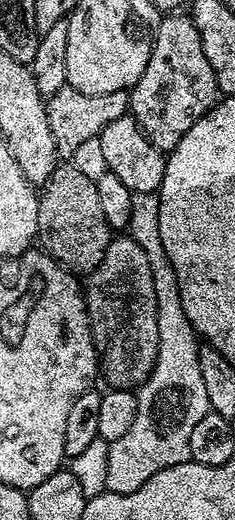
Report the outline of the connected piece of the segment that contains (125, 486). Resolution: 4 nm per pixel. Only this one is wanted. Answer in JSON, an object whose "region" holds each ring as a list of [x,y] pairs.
{"region":[[[137,192],[132,195],[132,210],[129,213],[129,235],[145,250],[145,258],[149,258],[149,266],[153,274],[153,294],[157,298],[157,362],[149,374],[149,378],[137,390],[137,418],[133,418],[133,426],[122,438],[110,441],[109,470],[105,470],[105,489],[117,494],[133,494],[153,478],[153,474],[161,474],[169,466],[185,464],[191,460],[189,437],[193,429],[205,414],[211,411],[209,393],[205,390],[205,382],[201,379],[201,362],[199,350],[200,337],[195,335],[195,328],[185,318],[185,306],[181,306],[181,290],[177,286],[177,274],[173,274],[173,266],[165,254],[165,246],[161,246],[161,222],[159,221],[159,197],[154,192]]]}

